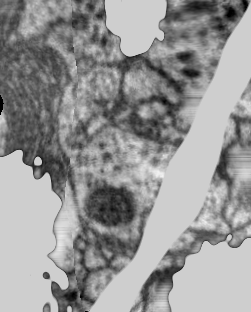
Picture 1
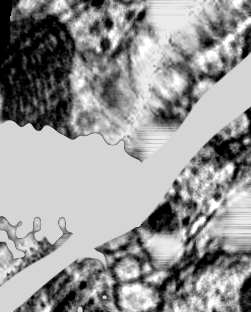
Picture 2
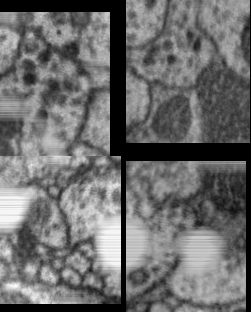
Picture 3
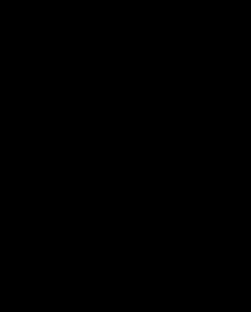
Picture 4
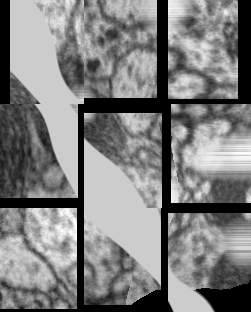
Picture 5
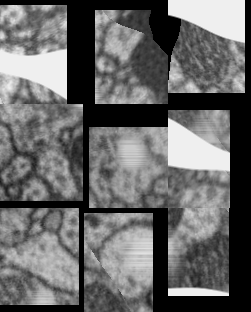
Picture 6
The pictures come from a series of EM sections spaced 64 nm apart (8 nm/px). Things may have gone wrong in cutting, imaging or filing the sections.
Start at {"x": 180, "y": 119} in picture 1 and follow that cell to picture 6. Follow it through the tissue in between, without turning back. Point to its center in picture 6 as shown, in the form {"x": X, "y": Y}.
{"x": 35, "y": 193}

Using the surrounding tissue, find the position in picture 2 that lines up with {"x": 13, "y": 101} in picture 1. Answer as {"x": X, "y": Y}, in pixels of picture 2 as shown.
{"x": 10, "y": 78}

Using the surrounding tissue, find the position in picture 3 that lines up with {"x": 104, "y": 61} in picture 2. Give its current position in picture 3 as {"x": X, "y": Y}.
{"x": 172, "y": 95}

